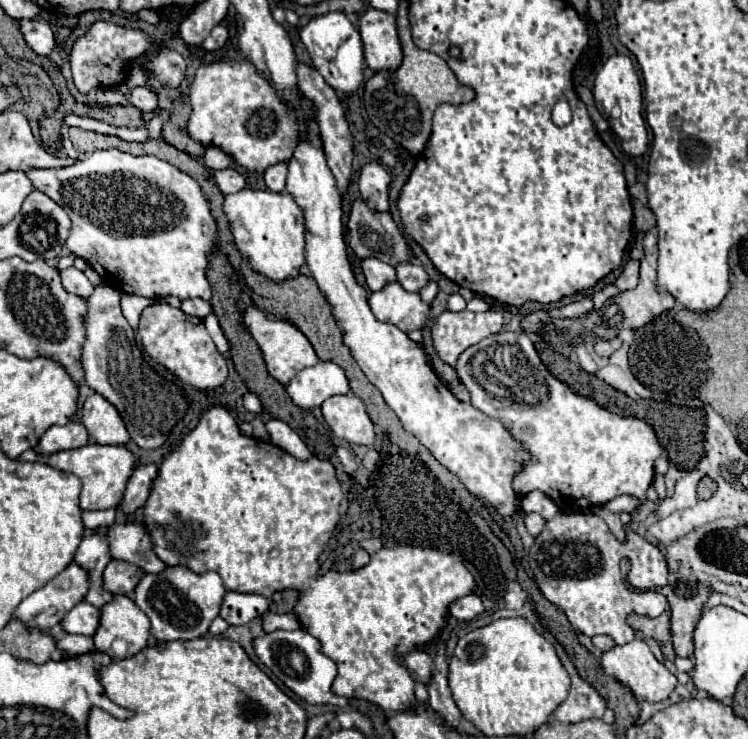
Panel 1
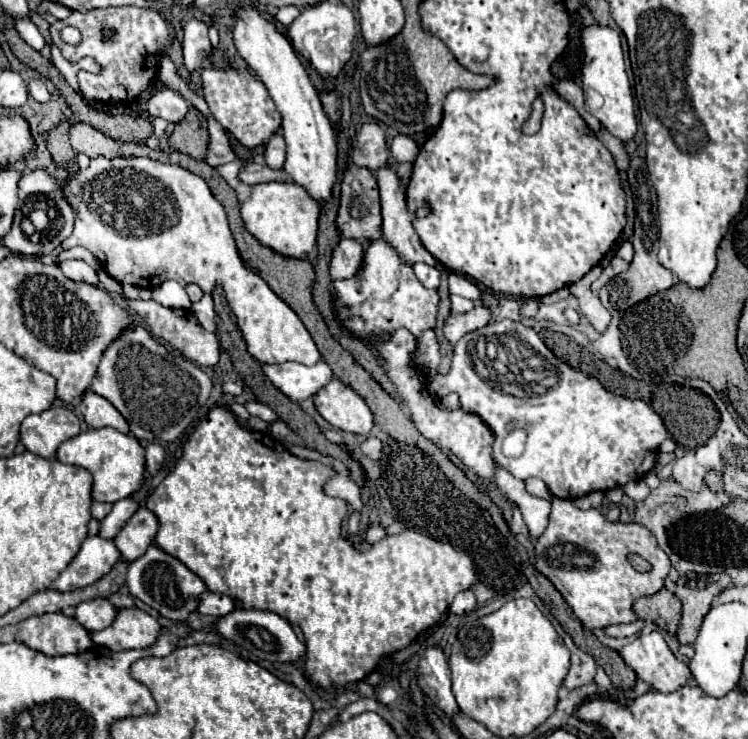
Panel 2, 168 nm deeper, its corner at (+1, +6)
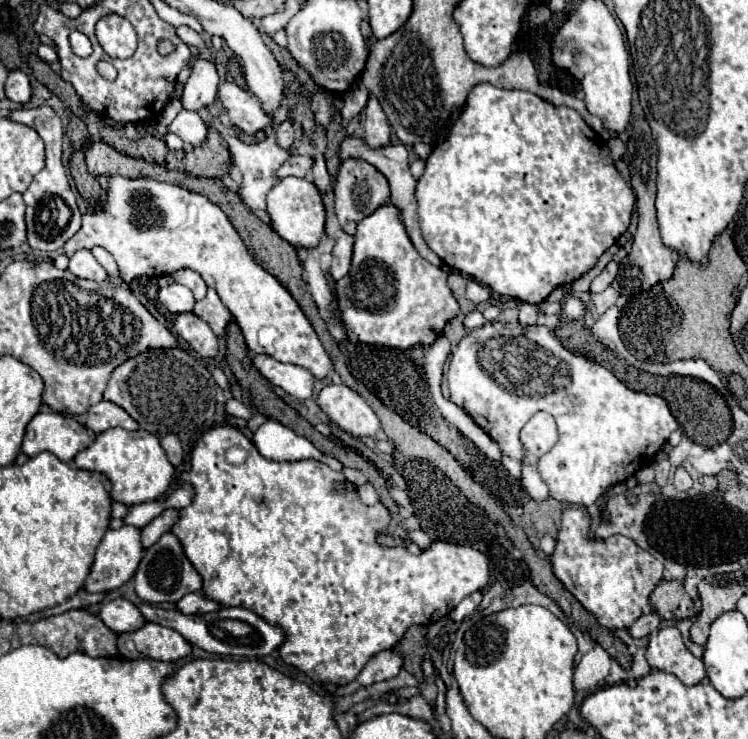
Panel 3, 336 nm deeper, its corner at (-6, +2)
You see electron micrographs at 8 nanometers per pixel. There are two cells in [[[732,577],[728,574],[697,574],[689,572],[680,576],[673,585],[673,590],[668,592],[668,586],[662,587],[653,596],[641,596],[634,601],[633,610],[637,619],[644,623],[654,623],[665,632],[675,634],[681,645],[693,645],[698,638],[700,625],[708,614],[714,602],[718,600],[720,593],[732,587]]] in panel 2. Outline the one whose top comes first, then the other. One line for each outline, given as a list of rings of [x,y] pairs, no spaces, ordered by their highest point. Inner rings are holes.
[[[697,574],[680,576],[673,585],[676,597],[682,601],[682,616],[675,635],[681,645],[693,645],[698,638],[700,625],[720,593],[732,587],[728,574]]]
[[[665,586],[653,596],[641,596],[641,598],[637,598],[634,601],[633,610],[636,613],[637,619],[644,620],[644,623],[653,622],[665,632],[674,635],[682,616],[682,601],[676,597],[674,590],[670,589],[670,592],[668,592],[668,589],[668,586]]]

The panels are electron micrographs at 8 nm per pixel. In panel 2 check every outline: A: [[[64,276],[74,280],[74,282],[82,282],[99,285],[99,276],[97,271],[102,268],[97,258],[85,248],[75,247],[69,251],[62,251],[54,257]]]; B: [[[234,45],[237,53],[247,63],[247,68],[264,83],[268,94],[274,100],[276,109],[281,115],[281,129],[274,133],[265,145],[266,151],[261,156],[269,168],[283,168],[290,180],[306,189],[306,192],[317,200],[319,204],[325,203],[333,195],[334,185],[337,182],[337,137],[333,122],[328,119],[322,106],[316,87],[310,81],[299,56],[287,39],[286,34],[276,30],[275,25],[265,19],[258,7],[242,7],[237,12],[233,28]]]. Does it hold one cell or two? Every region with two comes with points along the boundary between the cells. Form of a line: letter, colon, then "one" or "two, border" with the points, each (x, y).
A: two, border (58, 264), (66, 259), (80, 258), (85, 260), (96, 271)
B: two, border (280, 130), (286, 146), (283, 167)

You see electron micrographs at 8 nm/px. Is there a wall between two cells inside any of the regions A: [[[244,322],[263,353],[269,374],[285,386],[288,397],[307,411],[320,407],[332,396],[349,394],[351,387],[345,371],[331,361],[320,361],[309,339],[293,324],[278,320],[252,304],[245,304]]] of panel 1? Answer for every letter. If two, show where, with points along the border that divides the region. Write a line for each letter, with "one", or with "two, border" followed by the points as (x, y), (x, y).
A: two, border (320, 361), (301, 369), (286, 386)

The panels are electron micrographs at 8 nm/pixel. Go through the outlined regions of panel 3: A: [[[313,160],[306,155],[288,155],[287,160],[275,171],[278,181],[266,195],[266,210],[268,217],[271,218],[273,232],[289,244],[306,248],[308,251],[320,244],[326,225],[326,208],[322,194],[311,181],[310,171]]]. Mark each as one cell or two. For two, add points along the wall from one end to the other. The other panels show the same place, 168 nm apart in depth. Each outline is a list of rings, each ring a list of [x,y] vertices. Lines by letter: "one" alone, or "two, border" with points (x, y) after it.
A: two, border (278, 179), (293, 175), (310, 180)

